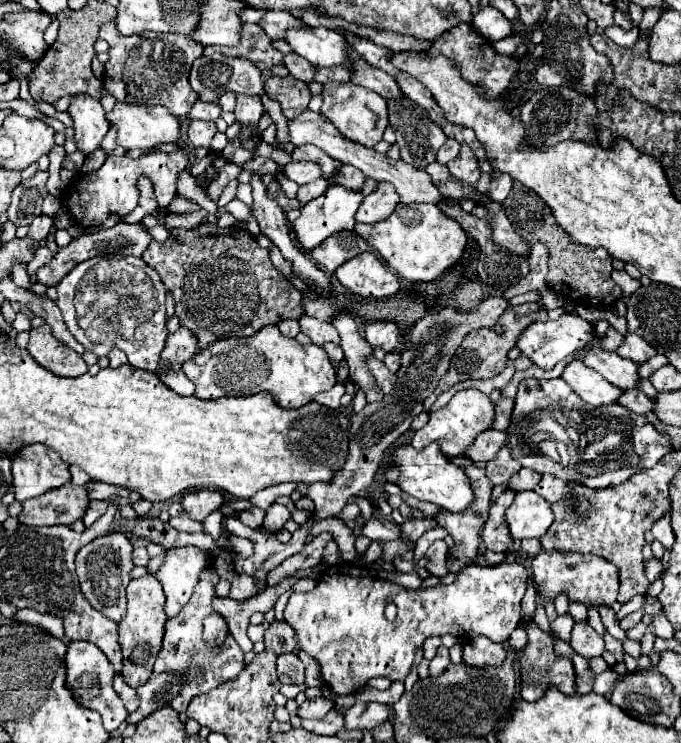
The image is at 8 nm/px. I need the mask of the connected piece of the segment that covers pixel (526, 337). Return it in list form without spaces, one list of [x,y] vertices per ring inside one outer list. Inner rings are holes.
[[[562,314],[558,320],[548,320],[548,322],[534,322],[532,326],[528,326],[528,332],[522,334],[522,338],[518,338],[516,346],[542,370],[552,370],[554,364],[558,364],[560,360],[588,350],[592,346],[592,340],[596,340],[596,332],[594,332],[594,324],[586,322],[584,318],[580,318],[578,314]]]

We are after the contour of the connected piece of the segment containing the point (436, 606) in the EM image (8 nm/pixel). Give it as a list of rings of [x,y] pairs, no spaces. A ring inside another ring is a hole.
[[[502,562],[496,566],[472,564],[458,574],[456,582],[446,586],[438,584],[422,590],[420,588],[406,590],[396,582],[378,580],[370,576],[360,576],[360,578],[354,576],[352,580],[351,575],[343,574],[340,568],[334,565],[325,570],[323,577],[321,576],[318,584],[314,586],[314,590],[296,592],[296,598],[290,598],[284,616],[286,622],[296,630],[296,638],[300,640],[302,650],[318,660],[322,668],[322,678],[330,688],[330,692],[336,696],[348,696],[376,676],[386,676],[392,682],[404,680],[410,672],[416,652],[422,648],[428,636],[452,634],[462,638],[474,638],[478,634],[484,634],[498,644],[508,640],[512,630],[522,620],[520,600],[526,592],[526,586],[528,586],[528,570],[520,562],[512,562],[512,564]],[[388,602],[398,604],[398,622],[388,622],[384,618],[384,610]]]

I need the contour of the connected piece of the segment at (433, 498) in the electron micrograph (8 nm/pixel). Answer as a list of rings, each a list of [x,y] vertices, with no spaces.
[[[438,442],[428,444],[424,448],[422,456],[420,456],[420,450],[414,450],[412,446],[396,448],[394,454],[390,456],[390,464],[392,464],[392,468],[400,470],[400,480],[396,484],[406,494],[410,494],[418,500],[438,504],[438,506],[442,506],[444,510],[450,510],[450,512],[466,510],[474,502],[474,490],[472,490],[470,478],[466,476],[464,470],[460,470],[460,466],[450,462],[450,458],[440,450]]]

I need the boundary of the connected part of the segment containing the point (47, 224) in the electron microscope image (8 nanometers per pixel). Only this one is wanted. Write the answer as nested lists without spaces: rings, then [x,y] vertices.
[[[42,214],[42,216],[34,218],[34,222],[30,224],[30,232],[28,232],[28,236],[40,242],[40,240],[48,238],[48,232],[50,232],[50,228],[52,228],[52,218]]]

